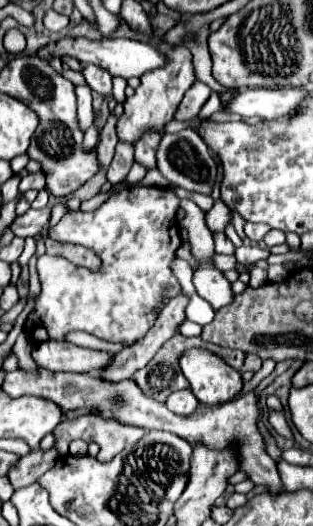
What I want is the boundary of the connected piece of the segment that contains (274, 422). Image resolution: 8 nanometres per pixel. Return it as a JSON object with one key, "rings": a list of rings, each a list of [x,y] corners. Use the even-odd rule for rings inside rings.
{"rings":[[[269,409],[269,423],[271,423],[271,427],[273,427],[281,437],[285,437],[285,439],[291,439],[291,437],[293,437],[293,435],[291,435],[291,429],[289,429],[289,425],[287,425],[287,421],[285,421],[285,417],[283,417],[281,411]]]}

